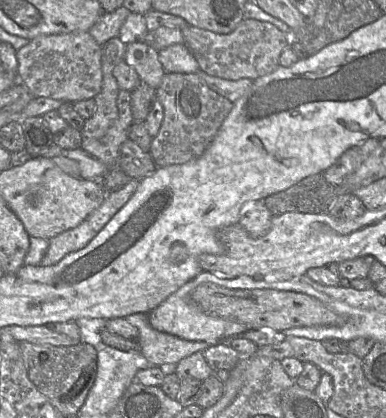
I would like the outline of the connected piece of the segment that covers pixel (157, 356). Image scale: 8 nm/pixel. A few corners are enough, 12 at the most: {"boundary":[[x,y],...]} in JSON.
{"boundary":[[147,313],[125,319],[139,330],[141,354],[151,366],[175,369],[183,358],[205,351],[154,329]]}

